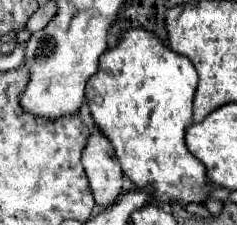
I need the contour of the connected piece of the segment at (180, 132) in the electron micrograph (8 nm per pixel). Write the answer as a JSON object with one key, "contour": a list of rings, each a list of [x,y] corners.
{"contour":[[[130,29],[122,35],[114,49],[108,49],[100,57],[100,69],[86,85],[86,103],[94,125],[114,147],[124,175],[138,189],[148,189],[156,203],[204,205],[210,199],[210,179],[206,177],[206,167],[184,145],[184,133],[192,123],[196,81],[196,69],[188,57],[170,51],[158,37],[144,29]]]}

